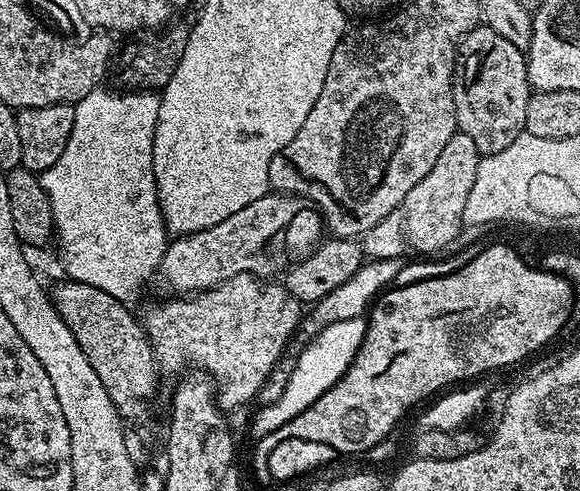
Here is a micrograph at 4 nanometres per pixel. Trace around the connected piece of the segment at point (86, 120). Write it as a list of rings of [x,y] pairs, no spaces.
[[[105,88],[91,90],[86,96],[82,96],[80,102],[75,103],[74,128],[70,131],[70,140],[66,140],[66,152],[58,156],[58,160],[46,168],[39,175],[42,188],[46,196],[50,196],[50,208],[52,209],[52,225],[55,237],[60,238],[60,262],[69,279],[82,284],[90,284],[94,288],[102,288],[102,292],[110,292],[110,296],[121,300],[128,300],[128,297],[147,280],[151,274],[155,275],[160,268],[160,261],[166,252],[170,235],[164,226],[164,217],[160,211],[160,201],[156,191],[154,180],[154,128],[158,124],[158,104],[160,103],[159,93],[156,92],[124,92],[124,95],[111,94]]]

